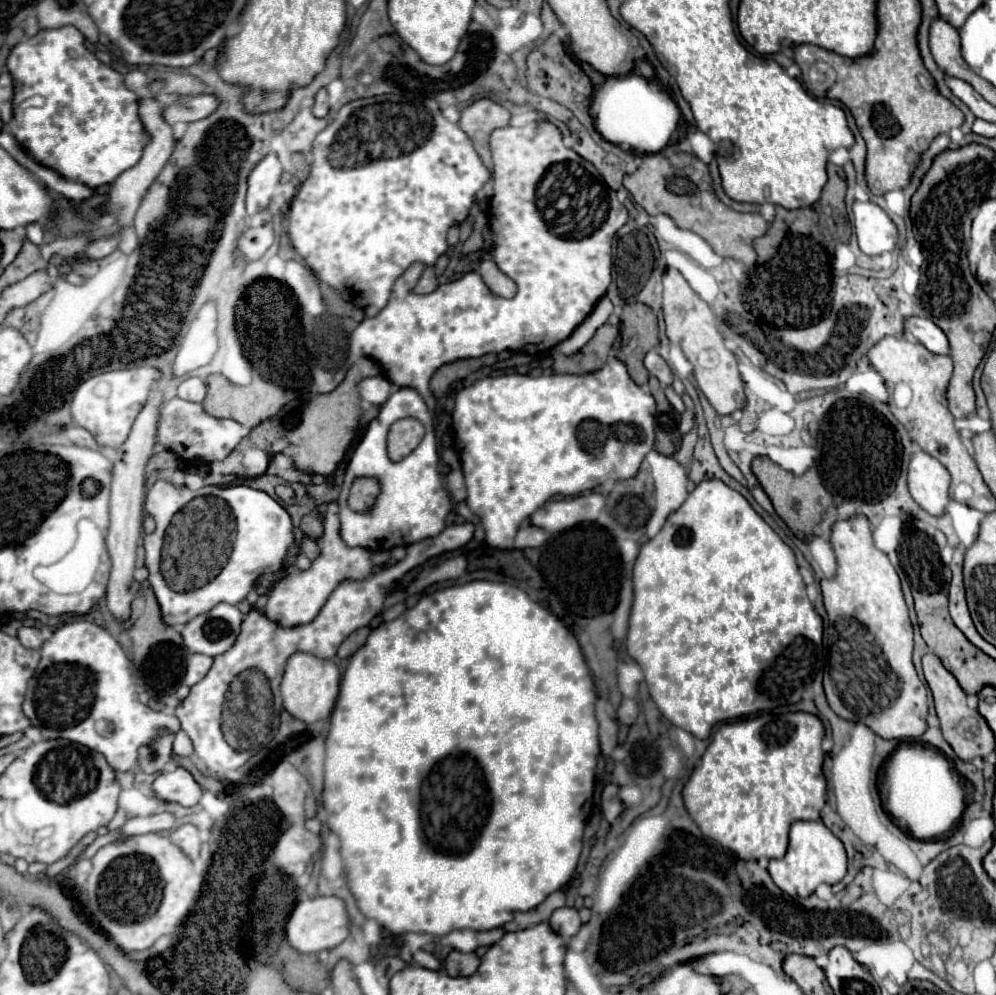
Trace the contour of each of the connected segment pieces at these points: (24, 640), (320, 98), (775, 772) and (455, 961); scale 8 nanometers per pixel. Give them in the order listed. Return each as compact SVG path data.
M21 626L17 630L17 638L25 648L33 648L33 650L41 648L41 644L43 644L41 632L37 628L31 628L31 626Z
M321 88L315 96L315 106L313 106L313 114L317 118L325 118L329 114L329 104L327 104L327 90Z
M807 712L779 716L761 714L721 724L705 750L699 768L693 770L683 788L683 802L689 816L707 838L723 844L741 860L783 858L787 852L789 826L797 820L819 820L819 812L825 806L825 778L821 772L825 756L821 750L823 732L823 722Z
M453 950L445 960L445 972L449 976L471 976L479 966L479 958L475 954L463 954Z

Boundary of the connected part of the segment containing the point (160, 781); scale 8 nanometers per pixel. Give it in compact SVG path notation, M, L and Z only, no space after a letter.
M175 768L173 772L159 774L153 782L153 788L159 798L167 802L179 802L181 806L195 806L203 796L203 788L185 768Z

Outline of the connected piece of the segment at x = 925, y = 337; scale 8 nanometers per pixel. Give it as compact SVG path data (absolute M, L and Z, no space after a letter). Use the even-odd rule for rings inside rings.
M911 316L905 320L905 330L909 334L913 334L927 350L931 350L935 354L949 354L949 344L947 344L945 332L937 324L933 324L929 318Z

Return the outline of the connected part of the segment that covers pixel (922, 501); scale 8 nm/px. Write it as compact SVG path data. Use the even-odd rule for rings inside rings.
M919 450L911 456L907 482L915 502L933 516L941 516L949 502L949 472L939 460Z

